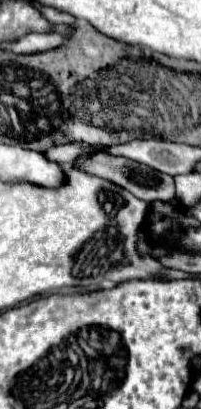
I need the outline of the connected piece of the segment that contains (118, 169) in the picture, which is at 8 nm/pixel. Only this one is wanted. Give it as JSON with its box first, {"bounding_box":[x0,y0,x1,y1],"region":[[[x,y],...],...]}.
{"bounding_box":[72,149,174,203],"region":[[[94,149],[92,153],[76,157],[76,161],[74,161],[72,167],[78,169],[78,171],[82,171],[82,173],[88,173],[88,175],[100,177],[104,181],[110,181],[110,183],[114,183],[114,185],[130,191],[134,197],[138,197],[142,201],[148,201],[148,203],[154,203],[154,201],[172,201],[174,199],[174,179],[170,175],[154,171],[152,167],[136,163],[132,159],[126,159],[126,157],[120,157],[120,155],[118,157],[110,155],[104,149]]]}

